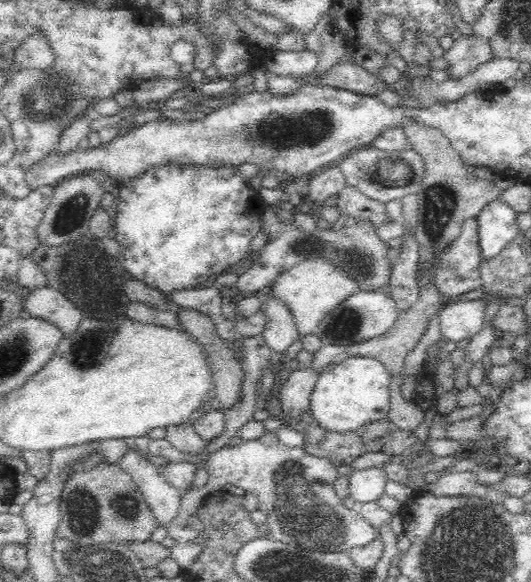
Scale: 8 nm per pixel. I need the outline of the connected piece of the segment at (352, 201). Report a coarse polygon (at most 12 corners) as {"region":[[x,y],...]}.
{"region":[[345,185],[337,195],[340,215],[375,230],[391,223],[385,203]]}

